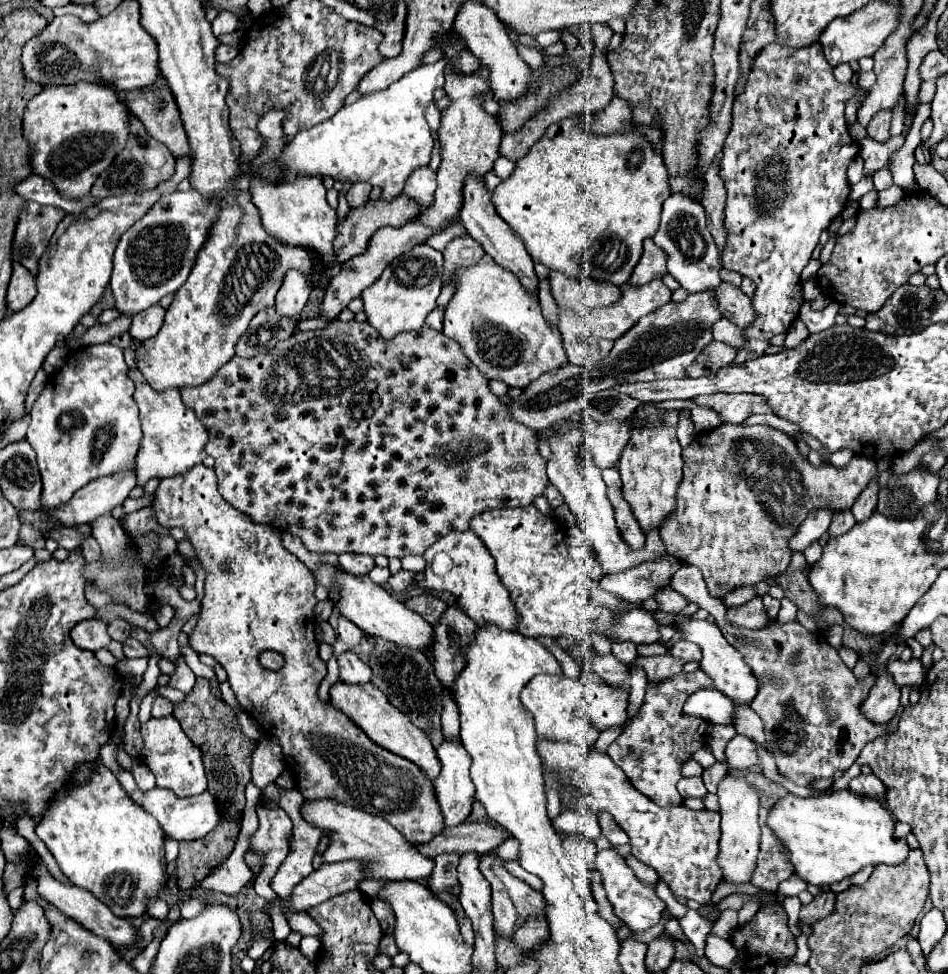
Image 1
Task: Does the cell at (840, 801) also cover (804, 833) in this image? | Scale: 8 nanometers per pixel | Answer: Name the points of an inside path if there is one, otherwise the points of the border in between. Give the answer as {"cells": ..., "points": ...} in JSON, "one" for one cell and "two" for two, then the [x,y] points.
{"cells":"one","points":[[819,815]]}

